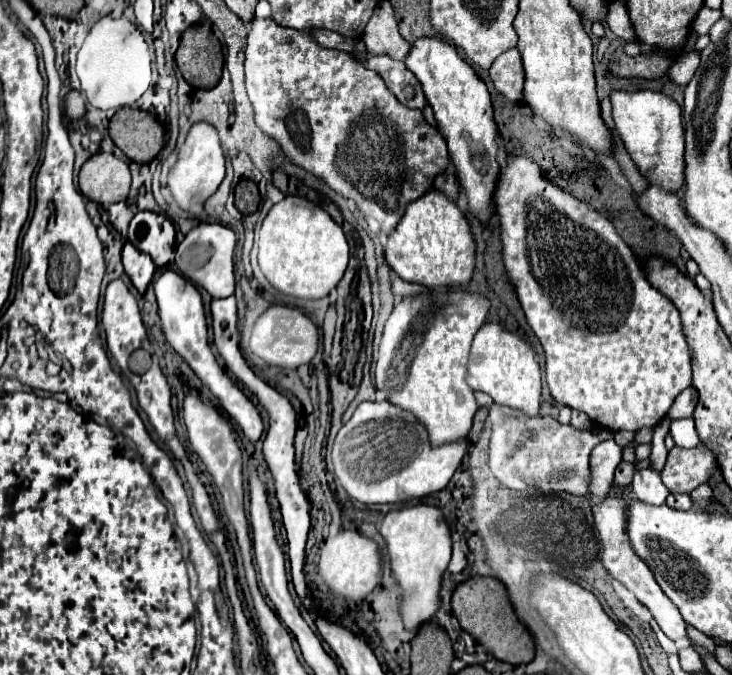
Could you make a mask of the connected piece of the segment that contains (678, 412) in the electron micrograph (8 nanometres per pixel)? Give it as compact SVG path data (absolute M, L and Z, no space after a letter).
M688 387L674 399L674 405L666 413L666 417L672 419L672 421L682 419L682 417L692 417L692 413L696 409L696 403L698 403L698 393L696 393L696 389Z

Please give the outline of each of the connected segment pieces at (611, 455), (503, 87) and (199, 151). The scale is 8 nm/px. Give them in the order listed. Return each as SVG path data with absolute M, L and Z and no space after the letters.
M614 439L602 441L594 447L594 453L590 455L590 463L594 469L594 485L590 485L590 493L594 501L600 501L604 497L604 491L610 489L614 471L620 461L622 461L622 449L616 445Z
M510 49L510 51L502 53L490 67L490 77L496 85L496 89L506 99L520 101L522 89L524 89L524 67L522 67L518 49Z
M206 121L194 123L188 131L184 145L178 151L178 161L174 163L174 167L168 173L168 187L170 187L176 203L182 209L190 209L190 205L194 205L194 203L204 203L212 193L216 193L224 175L226 175L224 153L220 149L220 139L218 139L216 129Z

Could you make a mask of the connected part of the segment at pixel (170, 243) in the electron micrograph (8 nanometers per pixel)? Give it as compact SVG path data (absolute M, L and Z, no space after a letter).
M140 211L130 221L128 241L148 253L158 267L166 267L174 255L176 227L168 217L154 211Z

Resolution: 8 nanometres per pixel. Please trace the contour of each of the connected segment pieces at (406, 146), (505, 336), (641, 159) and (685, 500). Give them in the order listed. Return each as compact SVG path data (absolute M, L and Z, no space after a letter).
M272 17L266 19L252 19L250 21L250 31L246 37L246 91L250 97L250 103L254 107L256 113L256 125L270 137L274 137L274 141L278 141L278 145L282 147L282 151L300 167L304 167L306 171L314 173L316 177L324 179L334 191L338 191L344 197L350 197L356 201L358 209L364 213L366 219L378 219L380 223L380 233L388 235L394 231L394 227L398 225L406 205L418 197L422 197L434 183L434 177L438 173L442 173L444 167L450 165L450 157L448 157L448 149L446 149L446 141L444 137L438 133L438 129L434 129L432 125L426 123L422 111L418 109L408 109L406 105L402 105L394 93L384 85L382 77L378 77L374 71L366 69L364 65L360 65L352 55L348 53L340 53L336 49L326 49L320 47L316 43L316 39L310 35L310 31L296 31L296 29L286 29L274 23Z
M494 321L484 323L472 343L470 361L468 361L468 385L474 391L488 393L494 399L494 403L518 409L532 417L538 415L542 401L540 381L542 381L542 373L532 347L516 333L506 331L500 323Z
M652 89L614 91L610 95L610 101L616 131L624 141L632 161L640 169L642 177L648 181L658 181L658 185L670 191L680 191L684 187L684 167L686 167L680 105L662 91Z
M672 493L668 495L666 505L672 507L672 509L680 509L680 511L690 511L694 507L690 495L672 495Z

